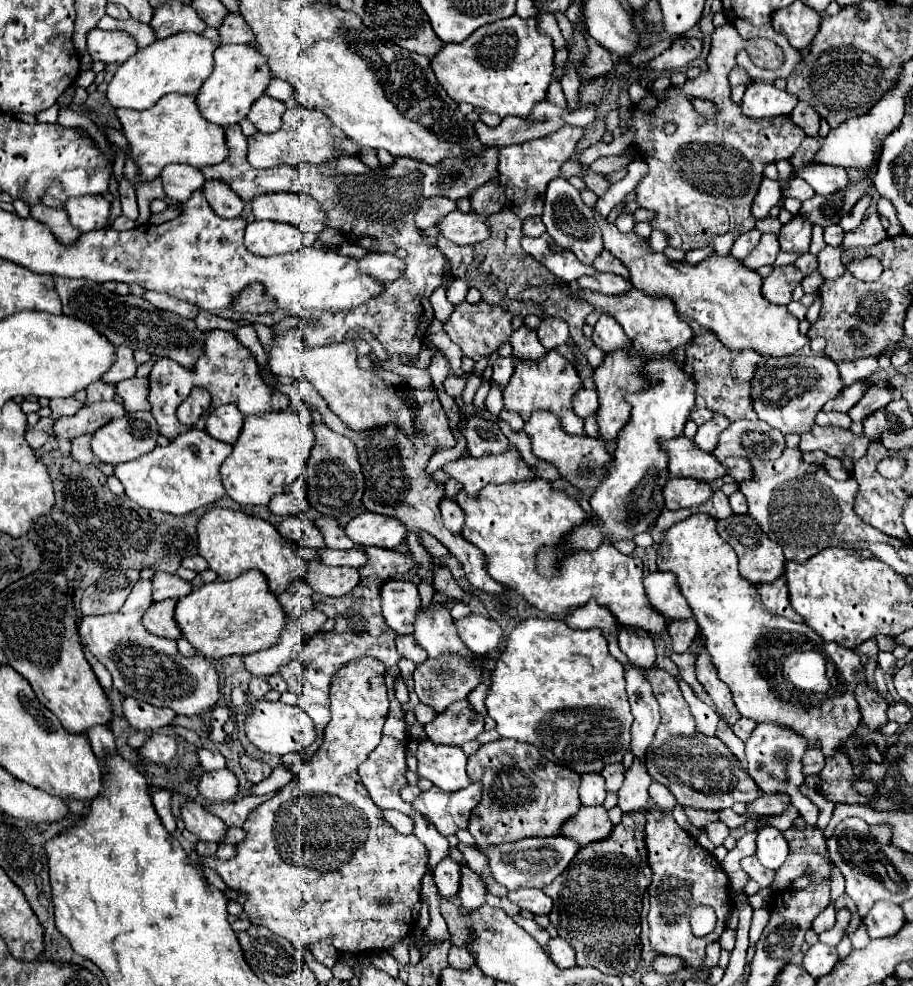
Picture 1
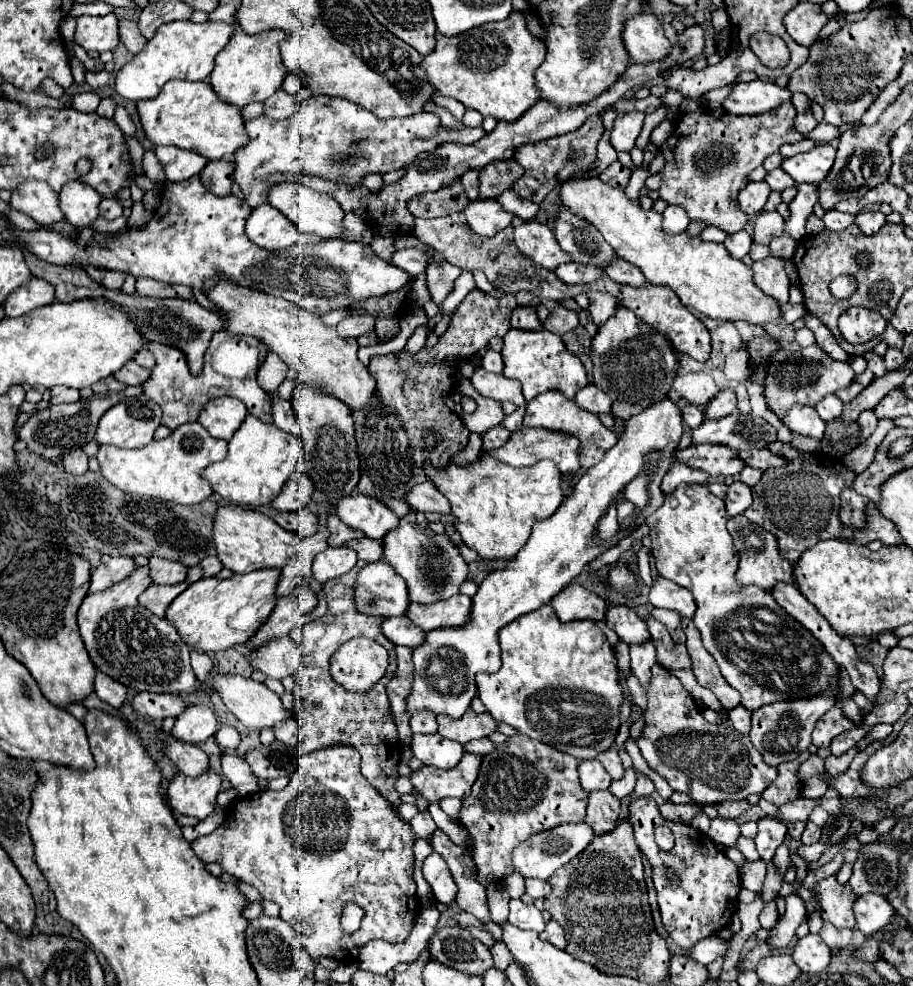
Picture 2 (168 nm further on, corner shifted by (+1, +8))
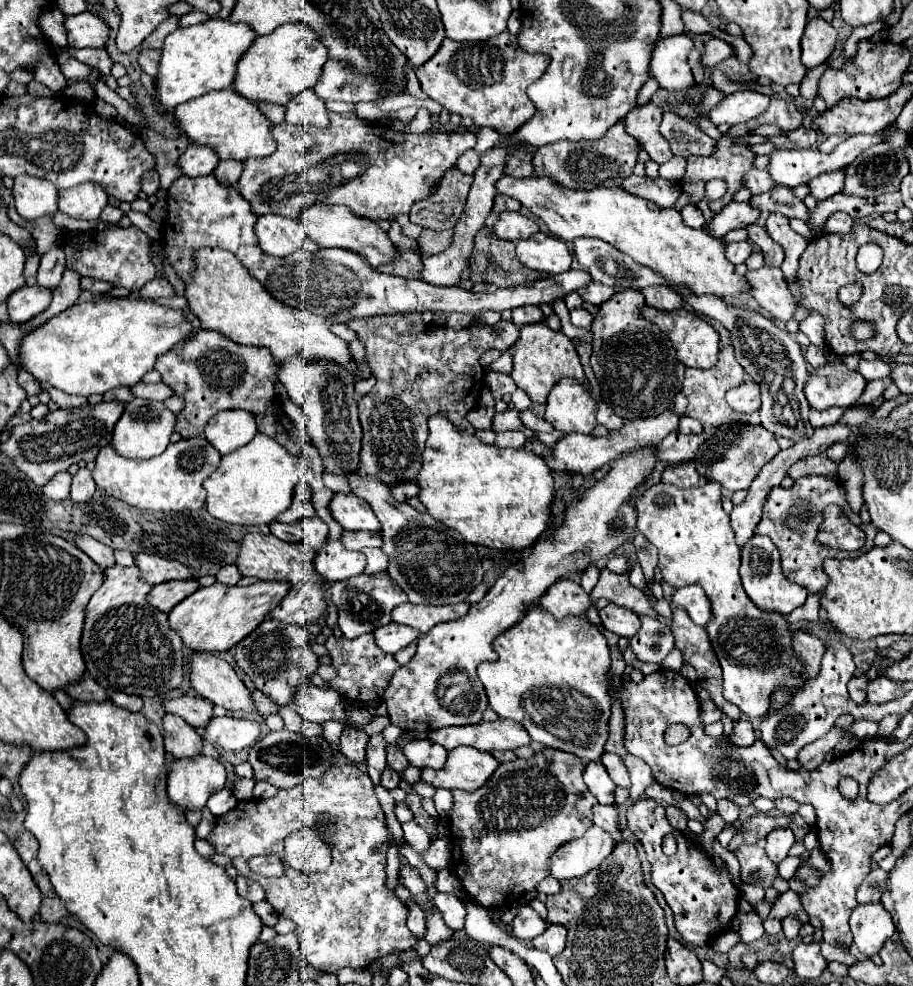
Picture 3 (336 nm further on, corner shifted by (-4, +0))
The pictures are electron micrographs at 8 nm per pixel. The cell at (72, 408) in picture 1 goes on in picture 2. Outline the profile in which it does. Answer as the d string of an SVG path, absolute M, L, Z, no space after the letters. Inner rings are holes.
M56 386L52 388L52 404L72 404L72 402L78 402L80 400L80 394L78 390L70 390L66 386Z

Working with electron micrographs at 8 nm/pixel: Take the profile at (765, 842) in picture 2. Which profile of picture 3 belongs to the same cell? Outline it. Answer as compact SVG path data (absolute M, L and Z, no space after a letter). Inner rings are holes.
M789 828L773 830L771 834L767 834L767 846L765 846L767 856L779 864L789 854L789 848L793 846L793 842L795 842L795 836Z

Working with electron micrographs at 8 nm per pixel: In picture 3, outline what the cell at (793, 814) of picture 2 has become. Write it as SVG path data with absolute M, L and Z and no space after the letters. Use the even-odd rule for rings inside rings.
M757 814L753 818L749 818L741 830L737 830L735 838L731 840L731 846L729 846L729 852L737 852L737 846L739 844L755 844L757 840L765 838L771 830L775 828L789 828L789 822L791 822L791 816L767 816L767 814Z

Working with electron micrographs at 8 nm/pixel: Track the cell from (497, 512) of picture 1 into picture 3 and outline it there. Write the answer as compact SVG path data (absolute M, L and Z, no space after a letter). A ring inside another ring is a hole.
M441 414L429 418L429 438L421 454L421 472L417 474L417 484L419 500L435 520L441 520L445 526L463 534L467 542L475 542L495 550L529 548L547 528L551 498L555 492L551 470L541 456L525 448L515 450L483 444L475 436L469 436L453 426Z

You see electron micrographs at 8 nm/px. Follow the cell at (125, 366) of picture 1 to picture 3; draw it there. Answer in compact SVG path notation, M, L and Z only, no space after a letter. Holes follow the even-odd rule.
M137 382L133 388L133 394L139 396L139 398L147 398L147 400L159 400L159 402L165 402L167 398L171 398L175 392L163 384L163 382L157 382L157 384L145 384L145 382Z

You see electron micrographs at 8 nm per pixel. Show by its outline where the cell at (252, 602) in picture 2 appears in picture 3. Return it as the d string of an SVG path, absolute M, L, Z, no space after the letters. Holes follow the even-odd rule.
M215 582L213 586L199 588L181 600L169 612L169 626L181 636L189 650L219 654L231 650L237 642L251 634L283 600L287 590L287 582L255 582L251 586L223 586Z

